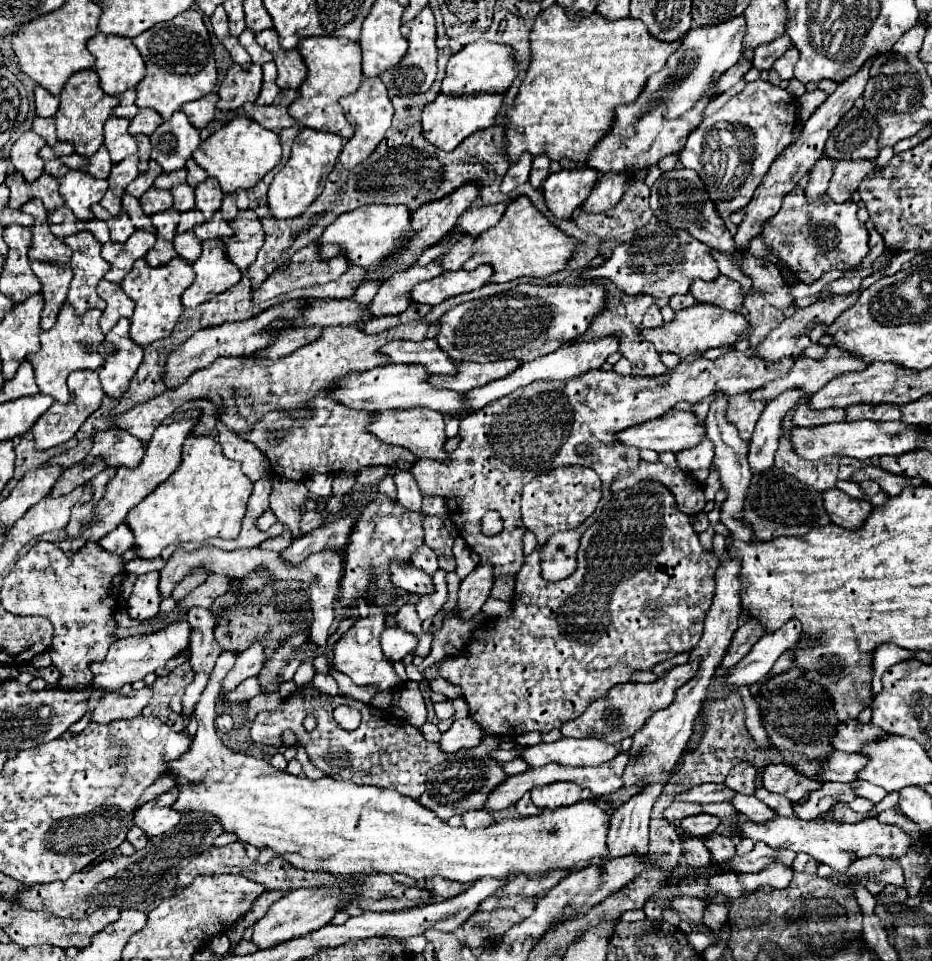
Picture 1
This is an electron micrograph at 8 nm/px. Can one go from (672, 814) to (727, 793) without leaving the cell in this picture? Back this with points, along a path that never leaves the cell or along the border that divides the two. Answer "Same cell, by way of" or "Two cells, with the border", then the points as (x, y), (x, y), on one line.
Two cells, with the border (676, 800), (686, 802), (697, 802), (703, 804), (704, 806)

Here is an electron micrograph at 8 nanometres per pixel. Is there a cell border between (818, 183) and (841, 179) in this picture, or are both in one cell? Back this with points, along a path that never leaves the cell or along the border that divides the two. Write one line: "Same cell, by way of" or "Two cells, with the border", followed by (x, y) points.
Two cells, with the border (826, 194), (829, 186), (829, 181), (831, 180), (835, 168), (835, 163), (837, 163), (837, 161)

